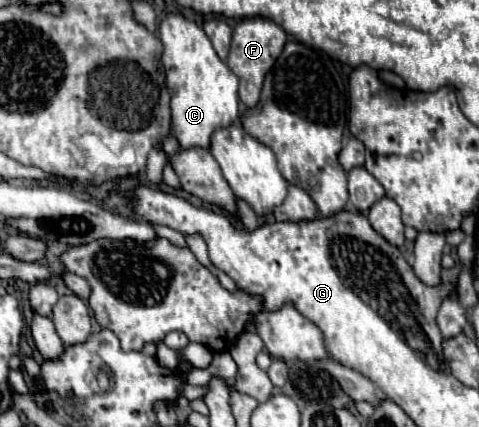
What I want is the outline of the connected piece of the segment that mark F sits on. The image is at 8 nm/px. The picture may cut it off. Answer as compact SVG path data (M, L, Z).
M253 17L253 19L243 19L235 29L233 29L233 39L231 39L231 53L227 57L229 69L239 77L239 99L247 107L255 107L259 101L263 79L265 73L273 67L277 57L281 55L283 47L287 43L287 33L271 19L265 17Z

